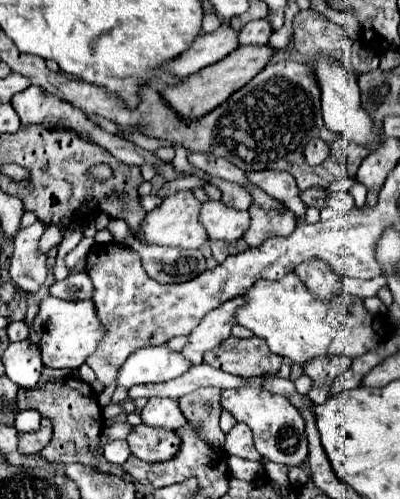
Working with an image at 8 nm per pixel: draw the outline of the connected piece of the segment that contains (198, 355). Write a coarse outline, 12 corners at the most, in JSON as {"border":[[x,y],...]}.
{"border":[[245,297],[209,311],[189,335],[183,355],[203,363],[203,353],[231,335]]}

